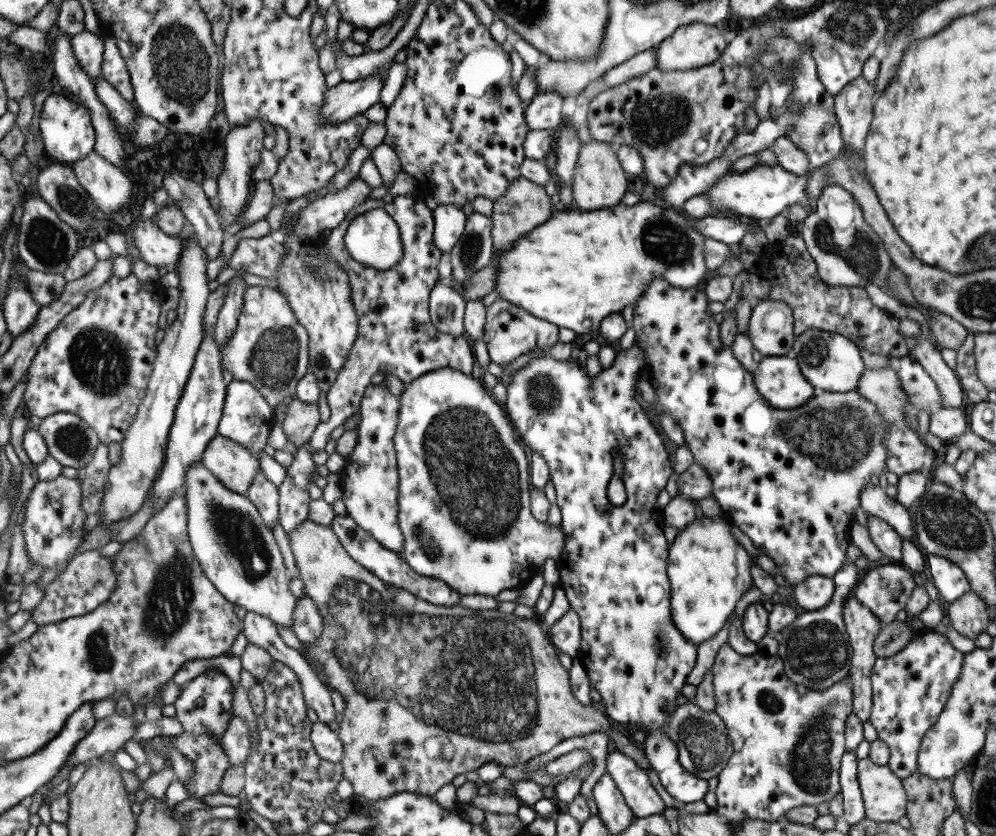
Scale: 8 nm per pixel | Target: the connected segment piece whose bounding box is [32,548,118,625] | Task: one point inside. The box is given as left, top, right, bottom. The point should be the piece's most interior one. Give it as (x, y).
(88, 581)

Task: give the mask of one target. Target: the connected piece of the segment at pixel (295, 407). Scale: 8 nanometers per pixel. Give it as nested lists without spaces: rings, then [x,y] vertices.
[[[293,398],[290,406],[285,410],[285,418],[280,427],[293,446],[302,447],[309,441],[319,422],[317,404],[303,403]]]

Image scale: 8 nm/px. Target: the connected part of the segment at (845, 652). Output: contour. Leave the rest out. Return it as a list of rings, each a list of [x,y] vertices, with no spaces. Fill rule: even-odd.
[[[851,563],[843,565],[831,578],[834,589],[829,602],[817,610],[804,611],[777,632],[779,646],[776,656],[782,660],[783,672],[791,682],[809,690],[825,690],[848,676],[852,649],[842,619],[842,606],[847,592],[851,592],[862,572]]]

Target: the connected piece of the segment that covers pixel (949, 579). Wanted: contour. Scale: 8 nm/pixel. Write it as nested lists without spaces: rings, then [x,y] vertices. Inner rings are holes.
[[[929,553],[924,555],[924,559],[928,584],[937,589],[939,599],[944,605],[970,591],[970,584],[956,564]]]

